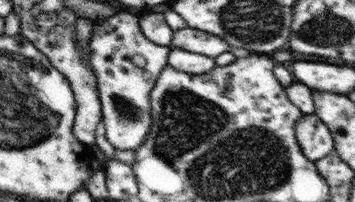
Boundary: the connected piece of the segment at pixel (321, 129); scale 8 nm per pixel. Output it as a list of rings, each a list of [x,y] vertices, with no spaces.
[[[304,114],[295,125],[295,138],[301,145],[303,154],[315,162],[334,152],[334,139],[331,131],[318,116]]]

